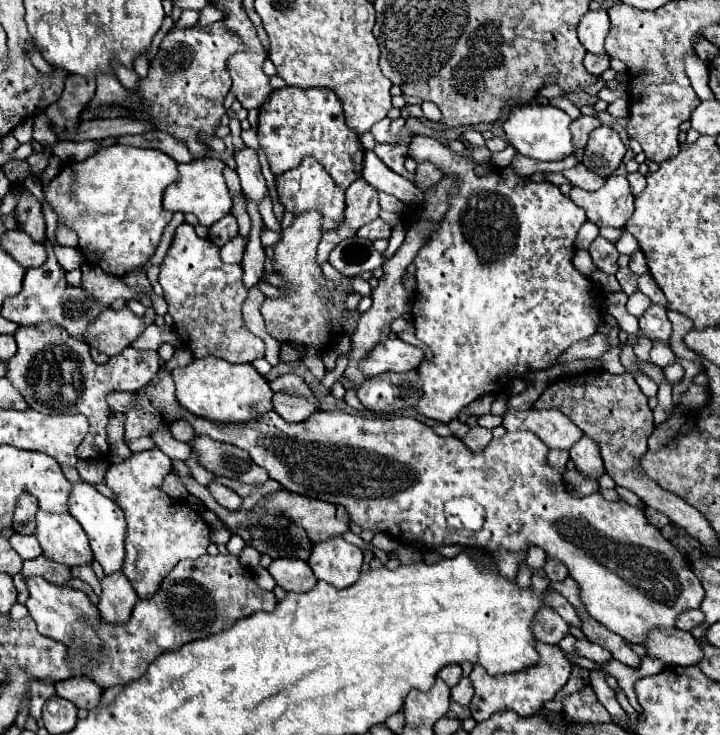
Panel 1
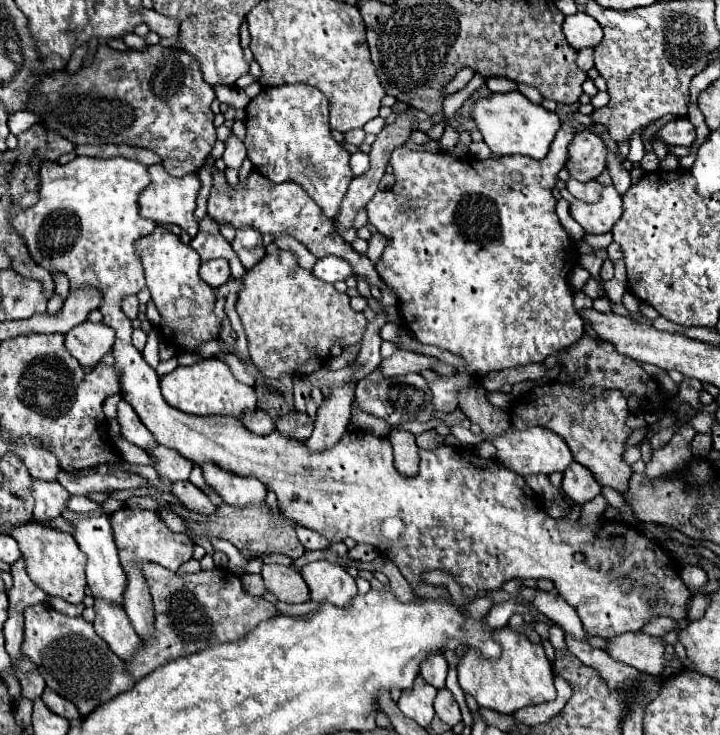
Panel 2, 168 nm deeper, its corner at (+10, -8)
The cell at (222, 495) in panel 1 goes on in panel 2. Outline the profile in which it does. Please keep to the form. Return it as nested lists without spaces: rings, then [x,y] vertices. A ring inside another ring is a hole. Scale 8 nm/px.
[[[175,482],[171,486],[171,494],[177,496],[177,500],[187,508],[187,510],[193,510],[193,512],[201,512],[201,514],[209,514],[209,512],[215,512],[215,506],[211,504],[211,500],[193,484],[189,482]]]

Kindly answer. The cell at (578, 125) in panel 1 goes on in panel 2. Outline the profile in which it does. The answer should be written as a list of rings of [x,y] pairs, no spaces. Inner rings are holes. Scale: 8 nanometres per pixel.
[[[561,126],[561,130],[557,132],[549,154],[543,160],[533,160],[529,156],[501,156],[501,158],[487,158],[487,160],[477,160],[473,156],[465,156],[465,158],[455,158],[447,152],[423,152],[423,150],[409,150],[405,146],[395,148],[389,164],[393,166],[393,176],[395,176],[395,184],[389,190],[379,190],[367,204],[367,214],[371,224],[387,238],[387,246],[383,250],[383,256],[379,258],[379,262],[375,264],[377,274],[381,276],[381,280],[385,284],[389,284],[389,288],[397,294],[399,298],[399,308],[403,312],[403,318],[407,322],[407,328],[415,334],[417,340],[421,340],[423,344],[433,344],[439,348],[445,348],[457,356],[461,356],[471,368],[469,370],[459,370],[457,376],[447,378],[441,376],[439,382],[431,384],[431,392],[433,392],[433,404],[437,412],[453,412],[457,408],[457,388],[463,384],[469,384],[473,380],[483,378],[487,372],[491,370],[505,370],[505,368],[515,368],[515,366],[525,366],[531,362],[543,362],[547,356],[551,356],[553,352],[559,352],[571,344],[575,344],[581,336],[583,336],[583,320],[579,318],[575,306],[573,306],[573,292],[567,284],[569,272],[573,270],[573,266],[577,264],[575,258],[575,250],[573,250],[573,242],[567,236],[567,232],[559,224],[559,218],[555,214],[555,204],[557,200],[553,198],[551,190],[555,188],[557,182],[557,172],[565,166],[567,162],[567,146],[571,144],[571,138],[577,130],[571,126]]]

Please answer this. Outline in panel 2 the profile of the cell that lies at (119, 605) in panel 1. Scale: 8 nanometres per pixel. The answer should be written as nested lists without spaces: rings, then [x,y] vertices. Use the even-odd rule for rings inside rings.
[[[95,600],[97,618],[93,622],[99,636],[109,644],[109,648],[125,662],[133,662],[137,648],[141,646],[141,638],[133,630],[127,614],[117,604],[105,604],[103,600]]]

